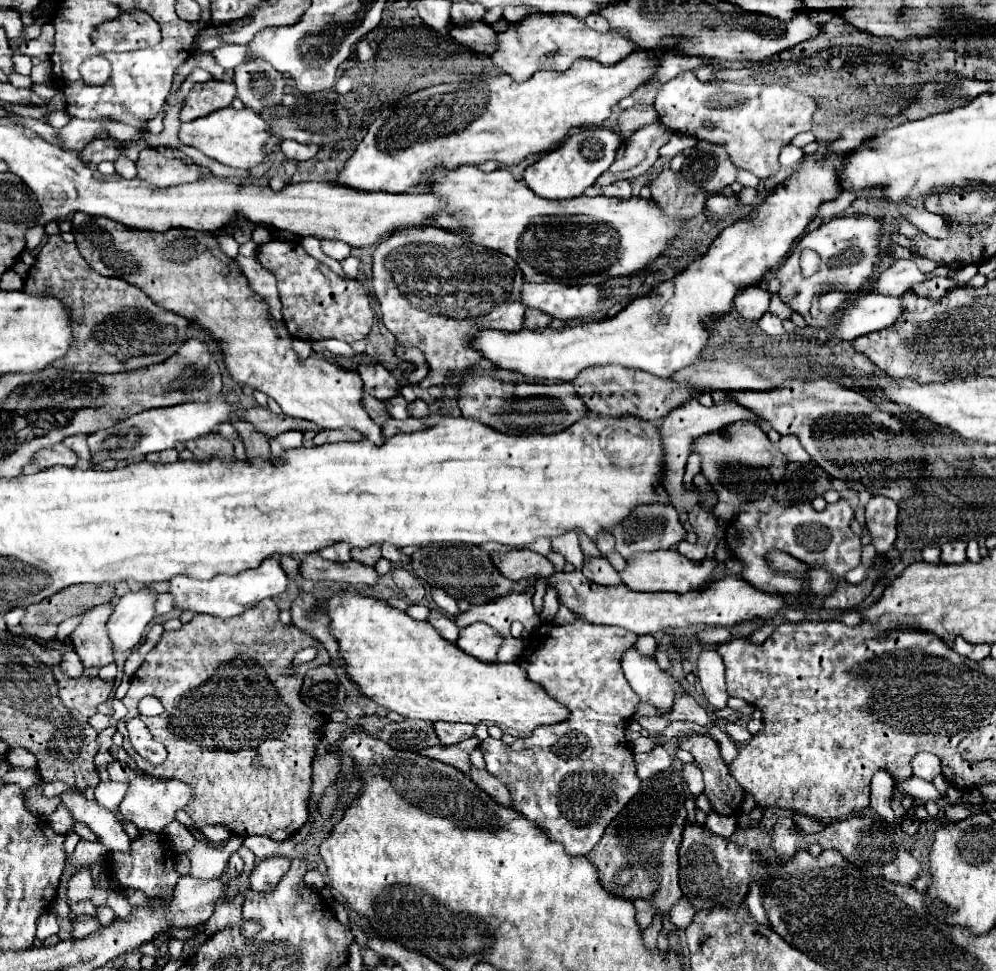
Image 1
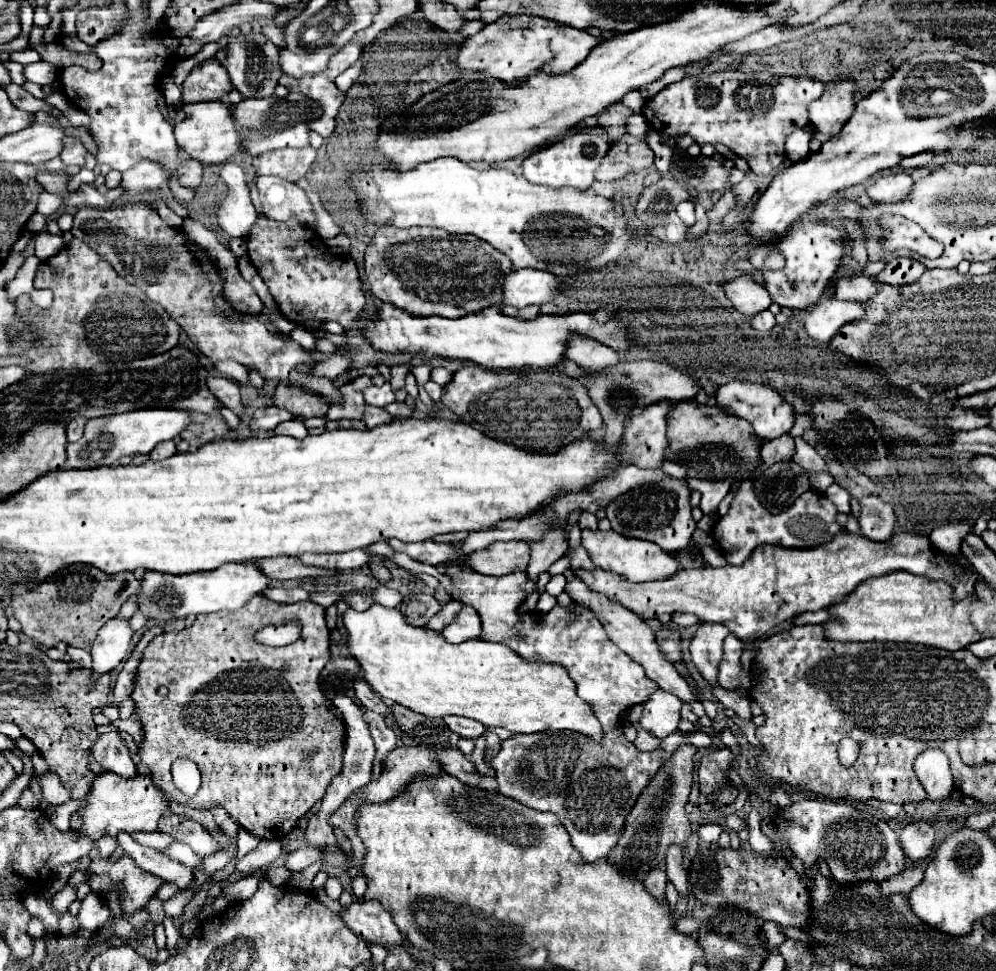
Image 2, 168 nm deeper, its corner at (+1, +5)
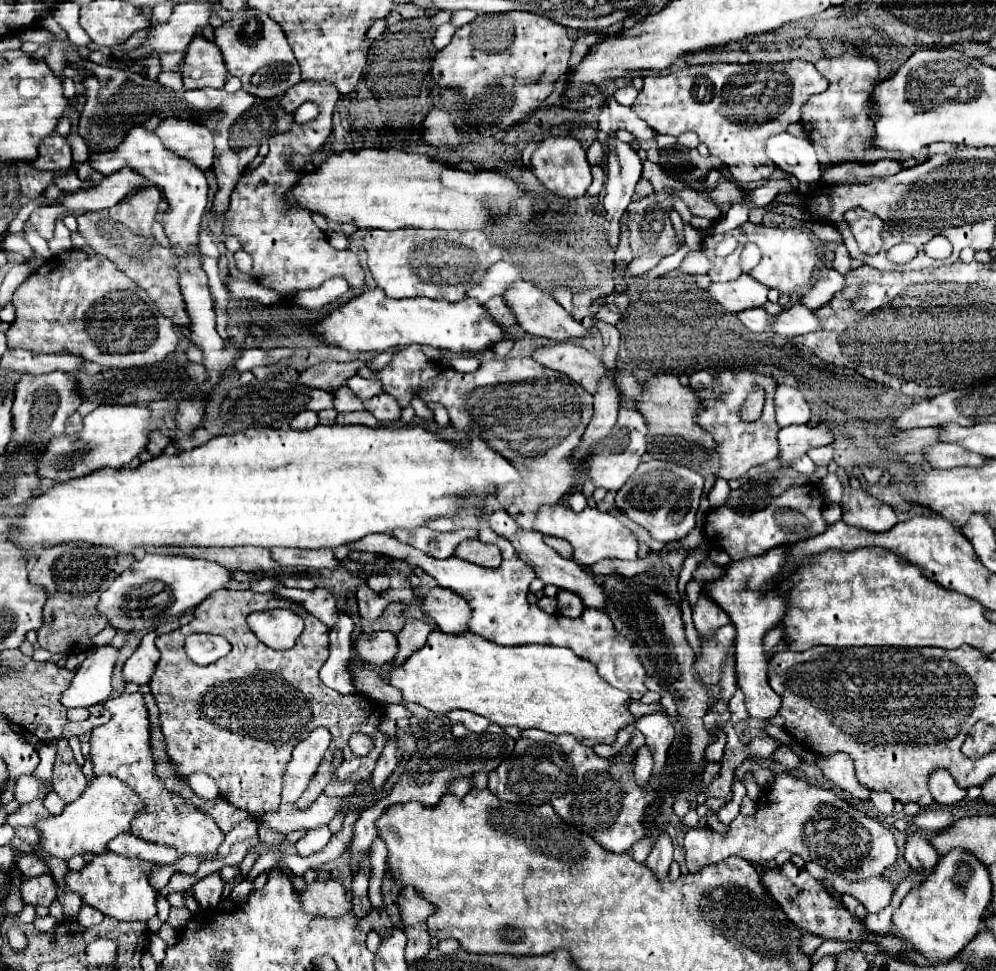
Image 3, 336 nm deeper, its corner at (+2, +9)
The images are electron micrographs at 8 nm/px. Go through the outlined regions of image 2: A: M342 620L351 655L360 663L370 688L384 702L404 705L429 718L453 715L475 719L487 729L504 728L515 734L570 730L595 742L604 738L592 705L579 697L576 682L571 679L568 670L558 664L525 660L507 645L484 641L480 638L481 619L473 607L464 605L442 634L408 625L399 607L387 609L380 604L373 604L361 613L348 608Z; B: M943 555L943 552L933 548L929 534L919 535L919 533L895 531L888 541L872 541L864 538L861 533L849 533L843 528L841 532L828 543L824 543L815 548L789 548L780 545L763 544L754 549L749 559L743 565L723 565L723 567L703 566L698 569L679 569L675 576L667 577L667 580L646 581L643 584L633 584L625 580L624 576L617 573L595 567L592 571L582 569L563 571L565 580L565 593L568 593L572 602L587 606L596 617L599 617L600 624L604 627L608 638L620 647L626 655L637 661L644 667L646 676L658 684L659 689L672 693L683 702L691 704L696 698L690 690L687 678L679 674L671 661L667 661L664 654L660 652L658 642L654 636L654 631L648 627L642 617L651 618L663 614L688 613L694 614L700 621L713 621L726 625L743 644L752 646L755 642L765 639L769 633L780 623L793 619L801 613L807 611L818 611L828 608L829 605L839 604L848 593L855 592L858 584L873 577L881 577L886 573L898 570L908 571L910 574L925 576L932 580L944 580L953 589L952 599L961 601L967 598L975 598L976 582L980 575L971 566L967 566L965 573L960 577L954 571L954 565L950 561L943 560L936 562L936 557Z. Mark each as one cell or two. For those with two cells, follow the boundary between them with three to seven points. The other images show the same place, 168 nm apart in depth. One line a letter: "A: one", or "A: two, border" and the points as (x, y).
A: two, border (441, 635), (450, 643), (459, 643), (463, 640), (479, 638)
B: two, border (573, 570), (594, 591), (606, 595), (614, 602), (621, 603), (641, 618)

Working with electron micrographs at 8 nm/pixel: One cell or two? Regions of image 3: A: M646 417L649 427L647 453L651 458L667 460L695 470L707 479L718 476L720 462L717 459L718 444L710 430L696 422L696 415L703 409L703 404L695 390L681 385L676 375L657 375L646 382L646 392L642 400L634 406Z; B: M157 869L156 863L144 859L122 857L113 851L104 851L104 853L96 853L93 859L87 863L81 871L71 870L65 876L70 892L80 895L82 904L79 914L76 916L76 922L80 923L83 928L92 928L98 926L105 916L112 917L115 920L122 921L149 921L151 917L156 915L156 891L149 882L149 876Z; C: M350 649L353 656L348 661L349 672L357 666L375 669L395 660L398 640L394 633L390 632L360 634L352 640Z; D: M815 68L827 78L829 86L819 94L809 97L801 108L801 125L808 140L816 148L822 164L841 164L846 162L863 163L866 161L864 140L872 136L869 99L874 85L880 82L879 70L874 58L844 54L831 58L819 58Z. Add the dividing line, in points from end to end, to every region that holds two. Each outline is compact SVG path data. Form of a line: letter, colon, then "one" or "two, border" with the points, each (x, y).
A: one
B: two, border (82, 903), (90, 904), (106, 915)
C: one
D: one

